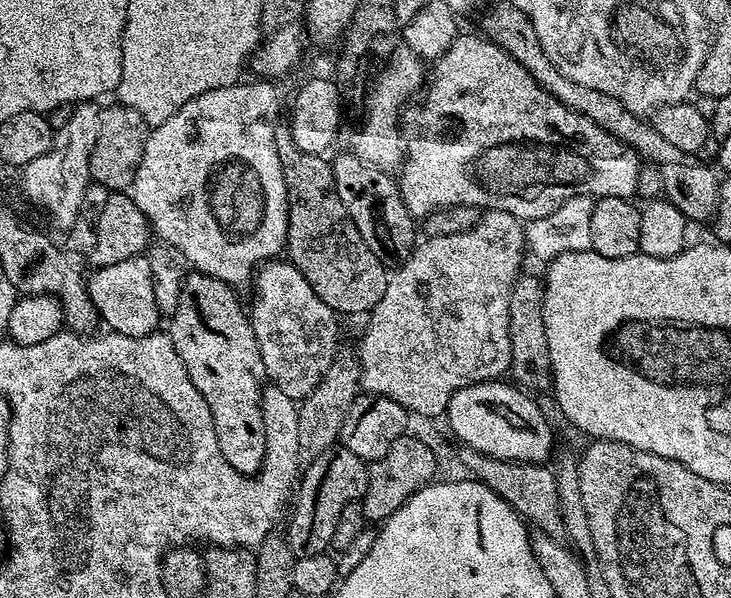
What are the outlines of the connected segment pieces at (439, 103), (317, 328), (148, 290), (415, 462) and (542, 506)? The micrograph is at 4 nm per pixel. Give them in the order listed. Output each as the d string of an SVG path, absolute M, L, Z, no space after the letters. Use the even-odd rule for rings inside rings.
M457 35L452 45L441 56L436 57L431 68L430 75L426 80L426 87L422 92L424 101L421 104L413 103L402 116L402 132L406 137L406 155L398 172L398 183L400 197L406 202L406 210L410 210L413 218L428 216L431 212L438 211L439 208L472 207L480 208L479 210L505 212L511 216L517 216L521 222L527 222L534 218L546 218L546 214L554 214L554 210L558 210L558 206L562 206L562 202L570 202L570 198L575 196L593 198L617 196L623 200L636 196L638 170L642 167L642 161L637 156L636 151L627 148L621 140L614 138L606 130L602 130L602 126L590 122L590 118L586 118L582 114L570 110L562 102L558 102L558 98L554 98L554 94L547 92L532 77L530 70L526 70L526 66L522 66L522 62L518 62L518 58L506 54L506 50L502 50L502 46L498 46L495 42L489 40L487 35Z
M274 258L262 264L254 278L255 284L257 292L252 308L250 304L250 319L259 353L262 354L265 375L287 397L297 402L301 401L317 388L337 357L337 313L315 294L310 282L306 281L302 272L289 260Z
M147 255L126 258L126 262L114 262L114 266L102 266L91 273L88 293L101 321L108 323L111 331L123 336L142 338L161 327L162 317L158 302L154 300L154 278L150 274Z
M405 434L382 454L382 458L371 461L368 464L368 481L366 482L366 494L361 500L365 521L383 522L398 510L418 490L422 490L427 484L433 483L436 476L436 452L424 440L416 436Z
M467 446L459 449L460 460L469 477L475 478L494 490L522 517L529 525L550 537L560 538L565 535L563 518L560 516L560 504L556 478L551 467L544 464L530 464L518 460L499 460L481 452L475 452Z

